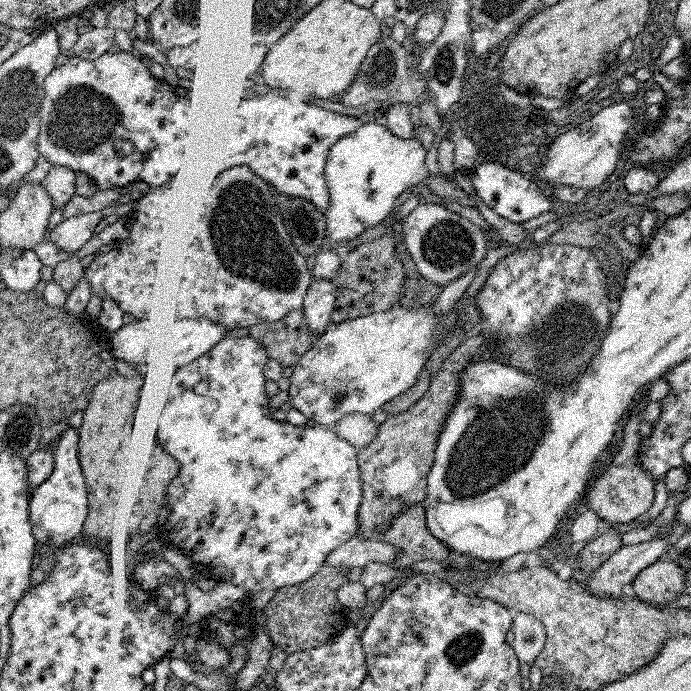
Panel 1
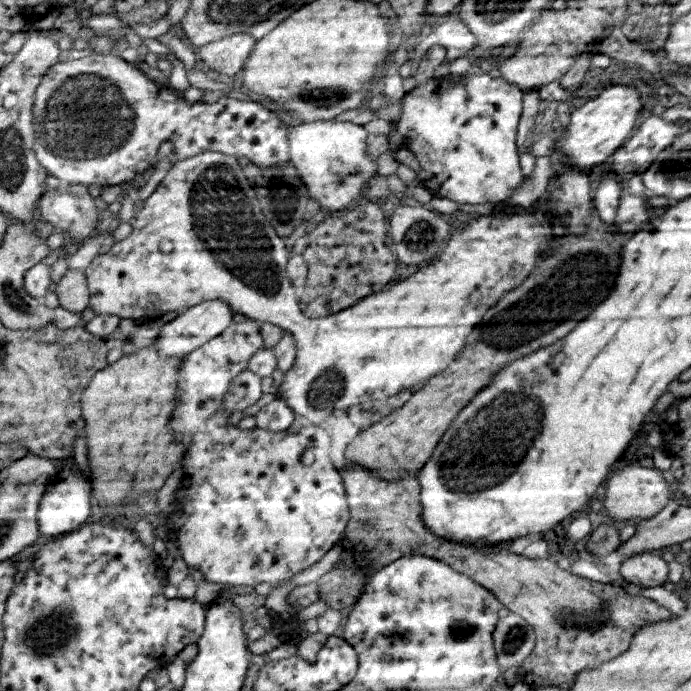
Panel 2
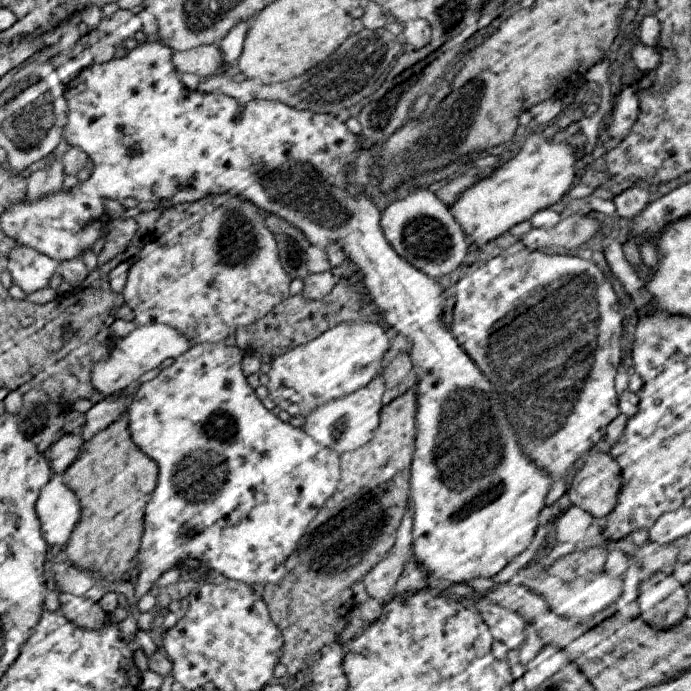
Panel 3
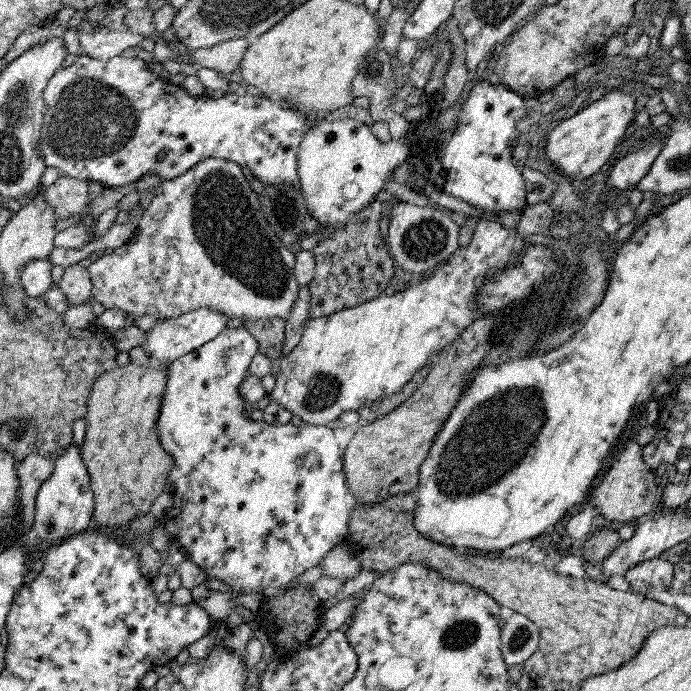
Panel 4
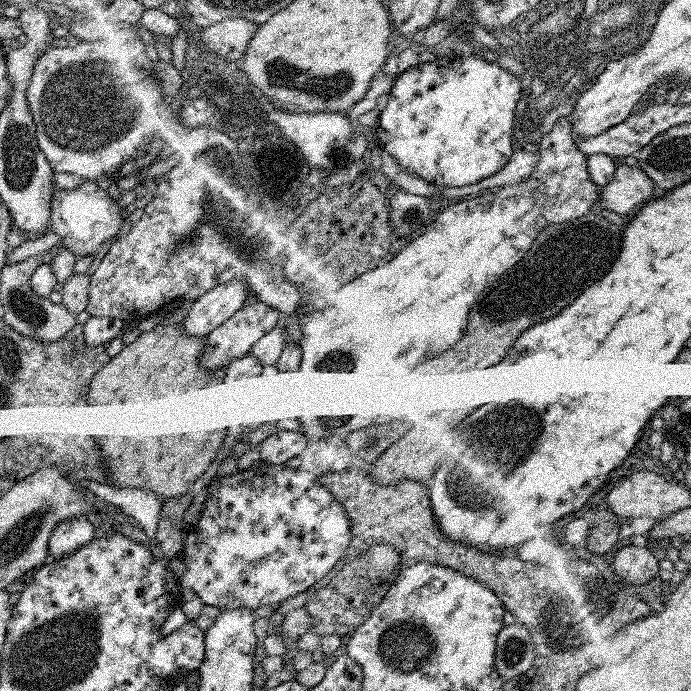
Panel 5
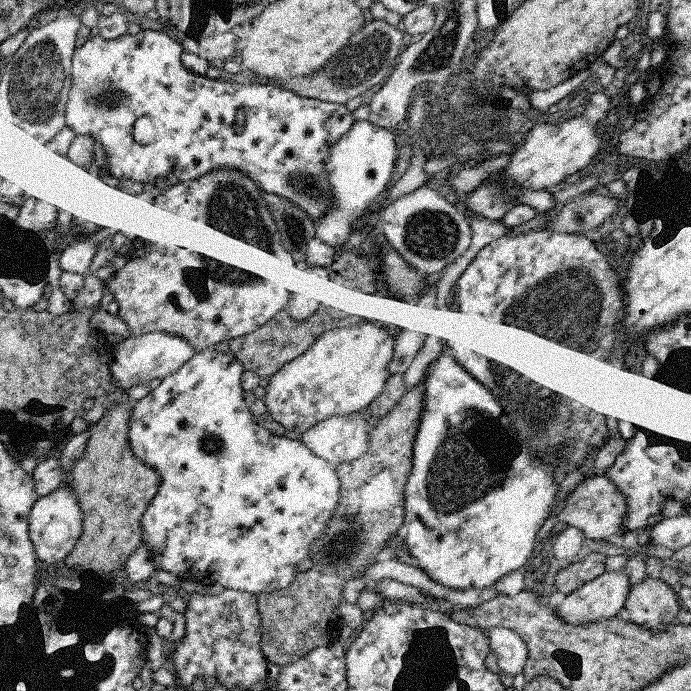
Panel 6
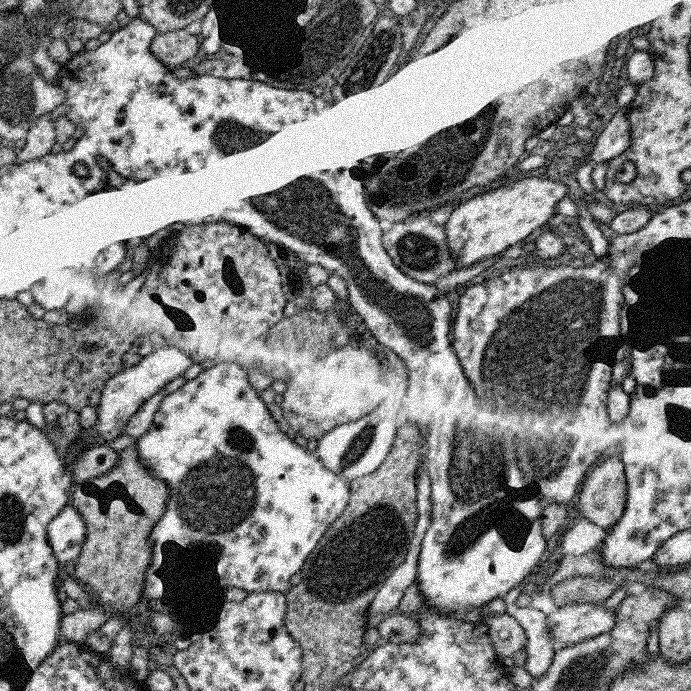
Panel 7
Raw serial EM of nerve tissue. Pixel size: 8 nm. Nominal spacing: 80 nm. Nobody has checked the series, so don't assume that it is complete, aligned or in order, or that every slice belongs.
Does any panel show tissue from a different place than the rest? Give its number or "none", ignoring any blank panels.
none

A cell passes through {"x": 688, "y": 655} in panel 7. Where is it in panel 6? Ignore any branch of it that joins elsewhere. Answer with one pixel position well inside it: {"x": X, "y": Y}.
{"x": 651, "y": 604}

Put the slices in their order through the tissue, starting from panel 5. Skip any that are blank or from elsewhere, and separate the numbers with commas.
5, 2, 4, 1, 6, 3, 7

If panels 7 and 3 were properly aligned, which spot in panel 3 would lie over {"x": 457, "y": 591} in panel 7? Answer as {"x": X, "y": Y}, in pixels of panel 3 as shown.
{"x": 446, "y": 582}

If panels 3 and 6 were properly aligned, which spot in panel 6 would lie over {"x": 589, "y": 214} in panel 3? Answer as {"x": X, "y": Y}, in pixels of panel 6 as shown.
{"x": 595, "y": 199}

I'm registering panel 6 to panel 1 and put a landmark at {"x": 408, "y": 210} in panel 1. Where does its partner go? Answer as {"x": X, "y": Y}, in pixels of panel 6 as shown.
{"x": 391, "y": 201}

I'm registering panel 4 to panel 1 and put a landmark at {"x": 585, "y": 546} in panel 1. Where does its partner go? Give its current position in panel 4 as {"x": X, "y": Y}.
{"x": 580, "y": 545}

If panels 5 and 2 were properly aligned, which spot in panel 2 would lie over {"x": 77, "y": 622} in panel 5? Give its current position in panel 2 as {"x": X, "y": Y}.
{"x": 70, "y": 598}

